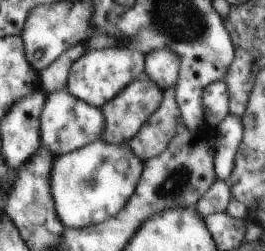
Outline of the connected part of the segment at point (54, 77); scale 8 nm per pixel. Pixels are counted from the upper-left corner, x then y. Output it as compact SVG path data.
M86 42L79 43L73 48L67 49L47 68L44 68L40 72L41 90L46 94L66 90L69 69L85 52L87 52Z

